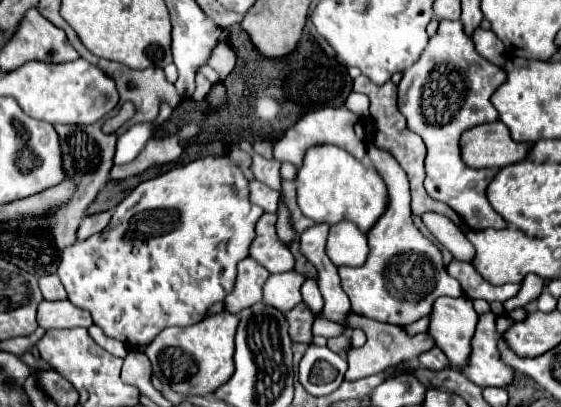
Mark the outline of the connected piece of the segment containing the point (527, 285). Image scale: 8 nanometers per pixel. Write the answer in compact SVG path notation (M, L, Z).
M534 273L526 275L524 281L520 283L520 291L518 291L512 299L504 301L506 313L514 311L516 307L526 307L528 303L536 301L538 295L542 293L542 287L544 287L544 279L542 279L542 277L538 277L538 275L534 275Z

